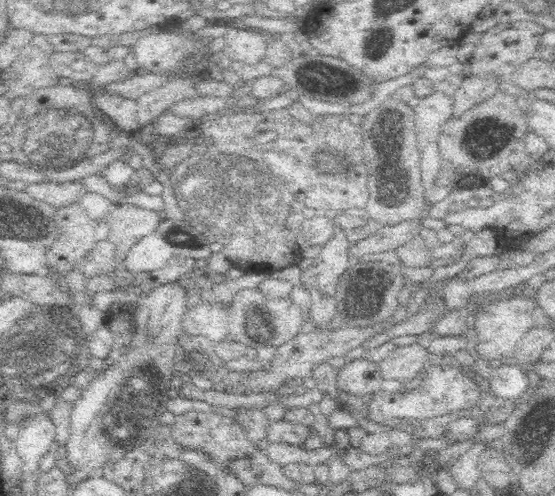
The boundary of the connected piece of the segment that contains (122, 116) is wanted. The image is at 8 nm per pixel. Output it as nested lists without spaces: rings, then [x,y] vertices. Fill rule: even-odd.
[[[96,94],[94,106],[116,124],[116,133],[128,135],[132,130],[138,130],[140,124],[136,120],[136,106],[134,100],[120,98],[120,96],[108,96],[108,94]]]

